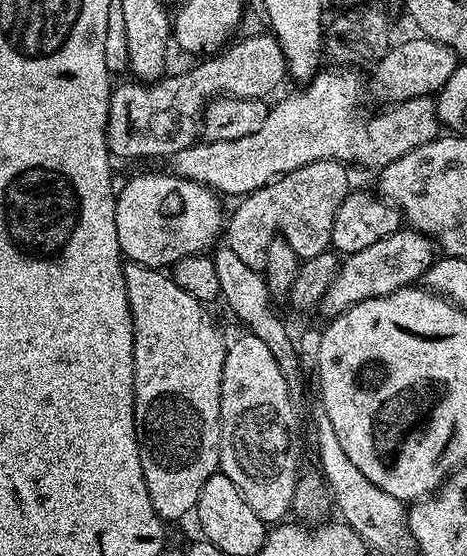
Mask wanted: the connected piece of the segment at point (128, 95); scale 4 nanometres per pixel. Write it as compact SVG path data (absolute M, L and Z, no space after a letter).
M247 36L228 43L218 54L204 59L190 72L177 76L166 75L159 81L119 83L112 89L110 108L106 122L106 144L112 157L119 158L169 158L174 153L187 149L199 138L201 113L208 102L221 95L241 97L243 99L262 99L286 79L287 66L285 54L275 37Z

